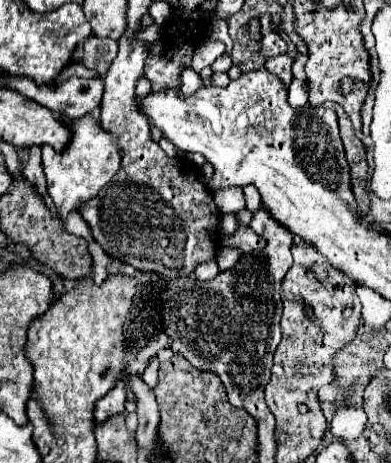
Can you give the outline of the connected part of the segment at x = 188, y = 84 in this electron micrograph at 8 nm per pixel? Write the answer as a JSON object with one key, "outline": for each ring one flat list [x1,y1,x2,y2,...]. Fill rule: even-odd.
{"outline":[[191,66,181,69,180,79,182,83,180,90,184,96,192,96,198,88,202,87,200,75]]}

